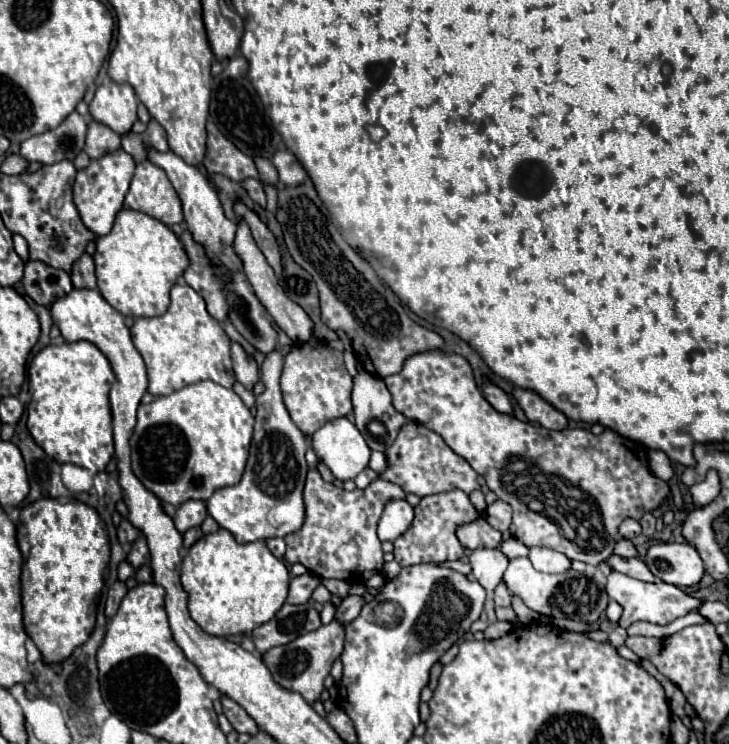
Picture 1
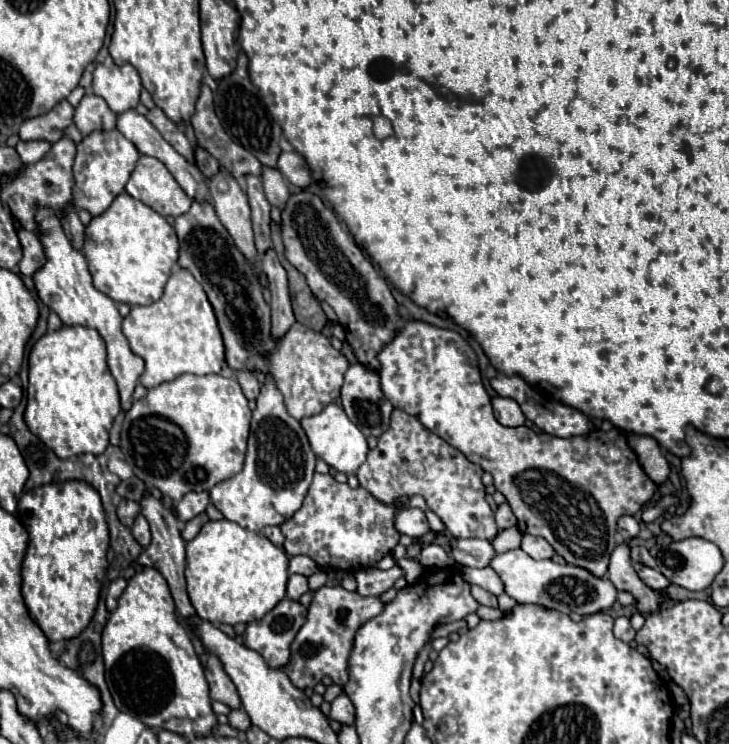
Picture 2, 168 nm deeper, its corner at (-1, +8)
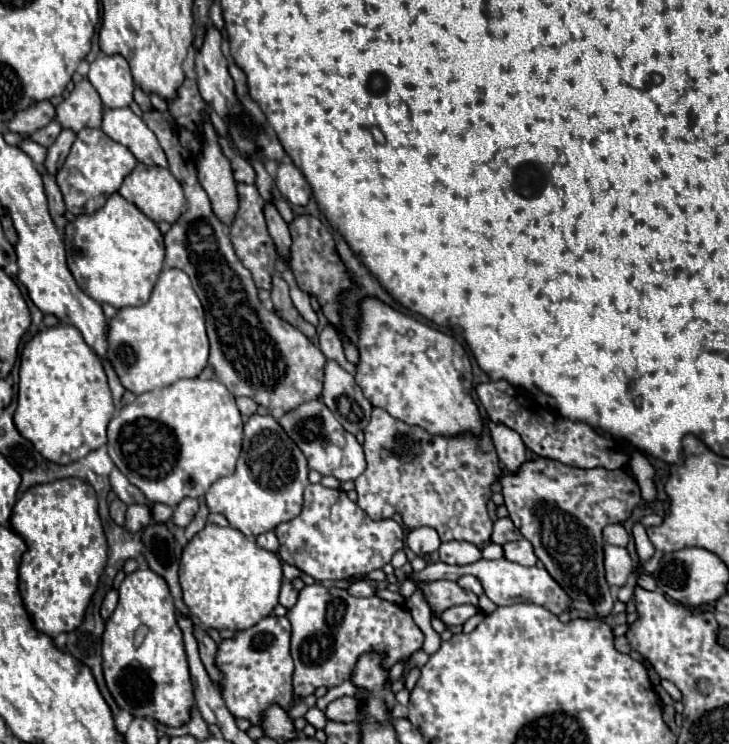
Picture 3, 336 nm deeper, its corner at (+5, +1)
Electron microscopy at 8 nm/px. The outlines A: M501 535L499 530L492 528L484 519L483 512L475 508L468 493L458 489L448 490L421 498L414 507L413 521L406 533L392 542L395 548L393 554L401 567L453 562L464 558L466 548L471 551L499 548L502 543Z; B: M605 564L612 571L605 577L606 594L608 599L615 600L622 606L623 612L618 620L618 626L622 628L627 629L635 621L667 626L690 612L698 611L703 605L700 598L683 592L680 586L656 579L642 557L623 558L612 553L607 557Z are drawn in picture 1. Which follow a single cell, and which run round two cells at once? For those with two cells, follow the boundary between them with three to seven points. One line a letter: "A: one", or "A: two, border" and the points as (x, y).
A: two, border (483, 518), (479, 517), (474, 521), (465, 523), (456, 530), (456, 537), (465, 548)
B: two, border (611, 570), (615, 569), (644, 581), (656, 580)

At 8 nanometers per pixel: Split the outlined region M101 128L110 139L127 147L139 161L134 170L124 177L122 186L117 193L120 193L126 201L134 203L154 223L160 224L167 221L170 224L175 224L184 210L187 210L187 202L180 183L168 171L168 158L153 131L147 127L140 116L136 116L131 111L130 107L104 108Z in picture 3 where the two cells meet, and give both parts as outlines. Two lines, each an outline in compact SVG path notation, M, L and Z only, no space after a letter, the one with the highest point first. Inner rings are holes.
M130 107L104 108L101 128L110 139L127 147L139 163L167 169L168 158L156 135Z
M138 162L134 170L124 177L122 186L117 193L120 193L126 201L134 203L146 217L156 224L164 221L175 224L184 210L187 210L187 202L180 183L168 171L168 168L163 169L156 165L149 166Z

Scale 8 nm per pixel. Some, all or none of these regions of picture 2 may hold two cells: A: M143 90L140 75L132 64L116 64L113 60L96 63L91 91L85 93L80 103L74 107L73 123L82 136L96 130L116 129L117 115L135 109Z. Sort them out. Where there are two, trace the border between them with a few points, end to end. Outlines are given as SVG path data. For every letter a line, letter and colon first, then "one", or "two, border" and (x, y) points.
A: two, border (91, 91), (99, 95), (117, 114)

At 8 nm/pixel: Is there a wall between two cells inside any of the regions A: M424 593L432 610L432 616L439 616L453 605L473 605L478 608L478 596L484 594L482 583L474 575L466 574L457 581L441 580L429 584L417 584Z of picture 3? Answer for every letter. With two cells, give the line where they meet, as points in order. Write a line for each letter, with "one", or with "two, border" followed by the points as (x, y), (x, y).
A: two, border (456, 582), (467, 590), (477, 596)

